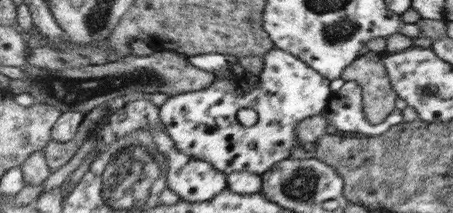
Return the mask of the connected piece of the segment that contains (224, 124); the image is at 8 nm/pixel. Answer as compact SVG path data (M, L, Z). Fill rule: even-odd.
M277 47L265 60L265 71L255 87L243 85L234 73L230 80L217 78L207 89L168 97L160 107L160 119L179 151L212 163L227 175L247 170L263 176L276 163L291 157L293 145L302 144L297 138L296 125L303 119L323 114L329 105L333 93L329 89L330 79L309 67L303 59ZM247 107L258 114L257 121L249 127L237 119L237 113Z

